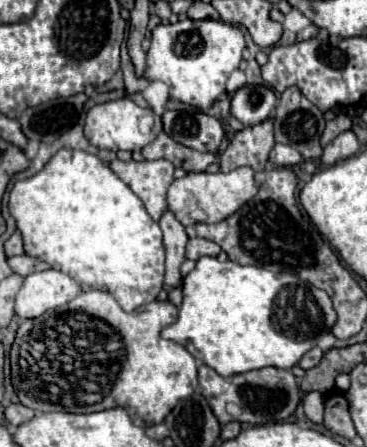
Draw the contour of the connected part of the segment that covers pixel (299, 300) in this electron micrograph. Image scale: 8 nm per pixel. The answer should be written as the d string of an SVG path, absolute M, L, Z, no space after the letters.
M203 256L197 266L183 278L183 304L175 324L167 326L161 336L181 344L197 362L207 364L219 376L243 374L267 366L291 368L305 352L317 346L317 338L329 332L337 320L331 298L327 292L311 292L295 274L273 274L259 266L241 266L237 262L219 262L217 258Z

